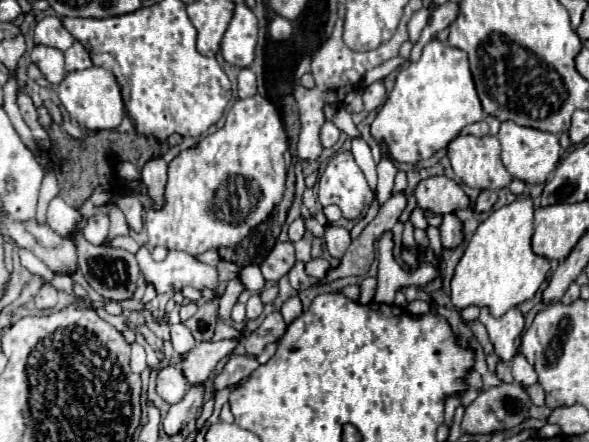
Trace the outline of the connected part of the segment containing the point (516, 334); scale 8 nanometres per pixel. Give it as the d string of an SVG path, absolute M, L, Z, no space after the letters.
M514 307L506 315L496 319L488 313L488 309L480 309L478 319L488 329L490 341L494 345L494 353L500 357L500 361L512 361L512 357L520 349L520 337L524 331L522 313Z

